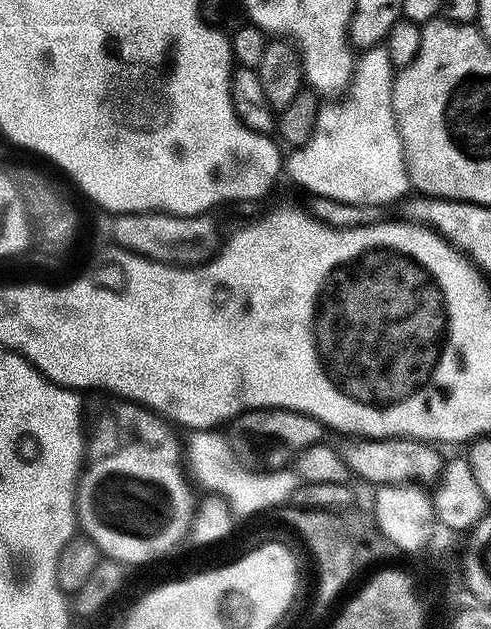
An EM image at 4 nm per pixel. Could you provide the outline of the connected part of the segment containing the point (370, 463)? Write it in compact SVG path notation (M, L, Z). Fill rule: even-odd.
M396 436L390 440L368 440L347 438L337 451L345 462L348 473L370 486L385 484L417 484L431 486L443 472L444 457L439 457L440 449L421 440L409 440L406 436Z

